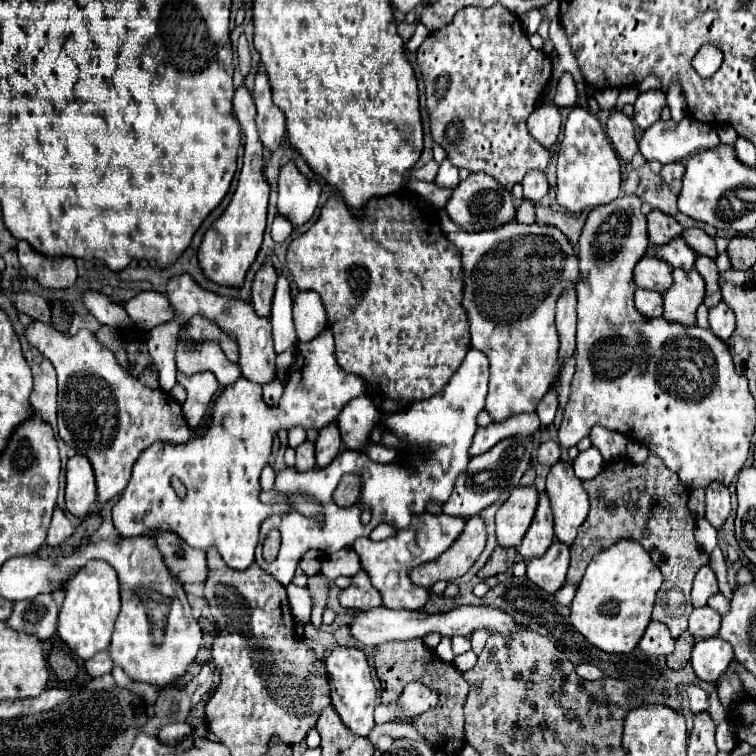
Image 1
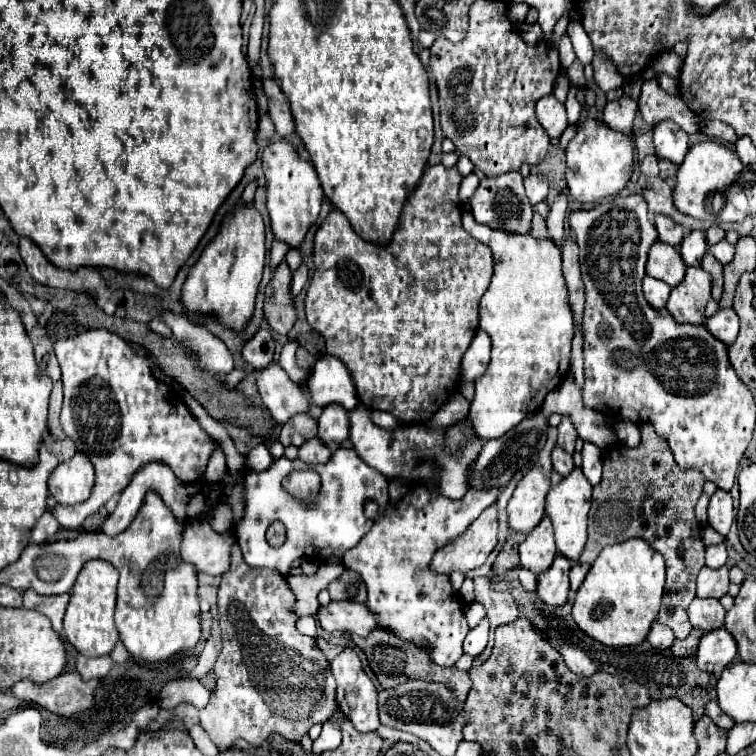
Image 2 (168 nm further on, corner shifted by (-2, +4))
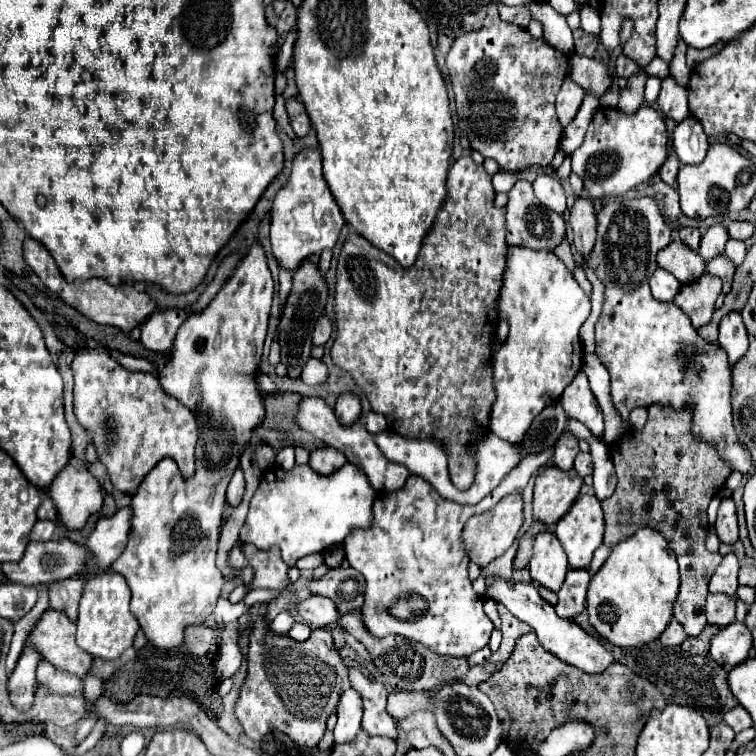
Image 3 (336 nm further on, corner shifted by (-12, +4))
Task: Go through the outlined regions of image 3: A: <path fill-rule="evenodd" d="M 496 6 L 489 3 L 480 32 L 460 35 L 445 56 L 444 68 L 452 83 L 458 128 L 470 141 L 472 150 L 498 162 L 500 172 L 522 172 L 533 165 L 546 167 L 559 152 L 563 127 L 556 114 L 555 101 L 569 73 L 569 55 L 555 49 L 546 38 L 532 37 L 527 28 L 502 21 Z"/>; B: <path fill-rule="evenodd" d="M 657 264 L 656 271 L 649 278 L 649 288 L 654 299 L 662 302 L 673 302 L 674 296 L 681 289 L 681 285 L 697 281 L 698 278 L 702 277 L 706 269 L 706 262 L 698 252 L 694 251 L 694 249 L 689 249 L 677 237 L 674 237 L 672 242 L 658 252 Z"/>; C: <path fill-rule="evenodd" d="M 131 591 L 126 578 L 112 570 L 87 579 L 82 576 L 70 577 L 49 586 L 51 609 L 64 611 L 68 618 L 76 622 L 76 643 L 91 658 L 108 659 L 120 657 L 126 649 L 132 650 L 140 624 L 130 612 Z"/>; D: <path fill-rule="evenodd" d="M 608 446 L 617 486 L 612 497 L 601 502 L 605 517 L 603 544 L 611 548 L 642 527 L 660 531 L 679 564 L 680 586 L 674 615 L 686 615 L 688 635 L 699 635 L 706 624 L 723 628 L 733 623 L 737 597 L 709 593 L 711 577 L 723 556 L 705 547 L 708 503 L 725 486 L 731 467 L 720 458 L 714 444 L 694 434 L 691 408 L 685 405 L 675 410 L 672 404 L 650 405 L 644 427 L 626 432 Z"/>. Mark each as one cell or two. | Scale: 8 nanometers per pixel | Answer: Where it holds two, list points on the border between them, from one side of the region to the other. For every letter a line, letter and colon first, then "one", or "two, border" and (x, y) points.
A: one
B: two, border (658, 266), (667, 270), (681, 284)
C: two, border (85, 579), (82, 594), (78, 601), (75, 621)
D: two, border (709, 593), (704, 604), (707, 623)

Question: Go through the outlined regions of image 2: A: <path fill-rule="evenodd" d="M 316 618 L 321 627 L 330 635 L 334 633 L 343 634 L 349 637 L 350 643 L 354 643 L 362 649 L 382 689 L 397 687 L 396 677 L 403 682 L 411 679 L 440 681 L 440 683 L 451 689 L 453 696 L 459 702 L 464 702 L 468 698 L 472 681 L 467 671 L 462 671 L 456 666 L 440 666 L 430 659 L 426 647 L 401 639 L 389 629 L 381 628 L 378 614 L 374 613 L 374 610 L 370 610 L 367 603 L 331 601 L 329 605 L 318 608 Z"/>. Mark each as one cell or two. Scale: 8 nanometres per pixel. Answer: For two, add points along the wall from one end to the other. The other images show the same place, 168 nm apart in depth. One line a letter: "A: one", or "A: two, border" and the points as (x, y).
A: two, border (380, 628), (376, 628), (365, 637), (352, 635), (349, 638)

